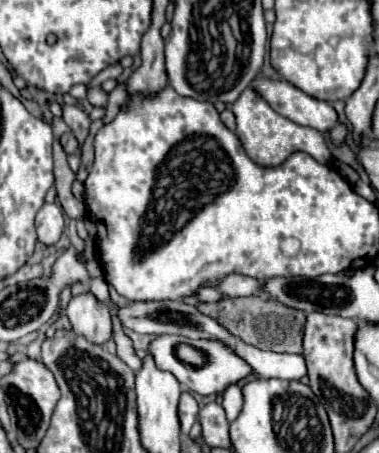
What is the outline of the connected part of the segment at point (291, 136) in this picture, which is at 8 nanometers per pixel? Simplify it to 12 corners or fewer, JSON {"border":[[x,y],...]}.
{"border":[[253,88],[231,104],[249,158],[279,166],[293,152],[333,156],[315,128],[279,116]]}

